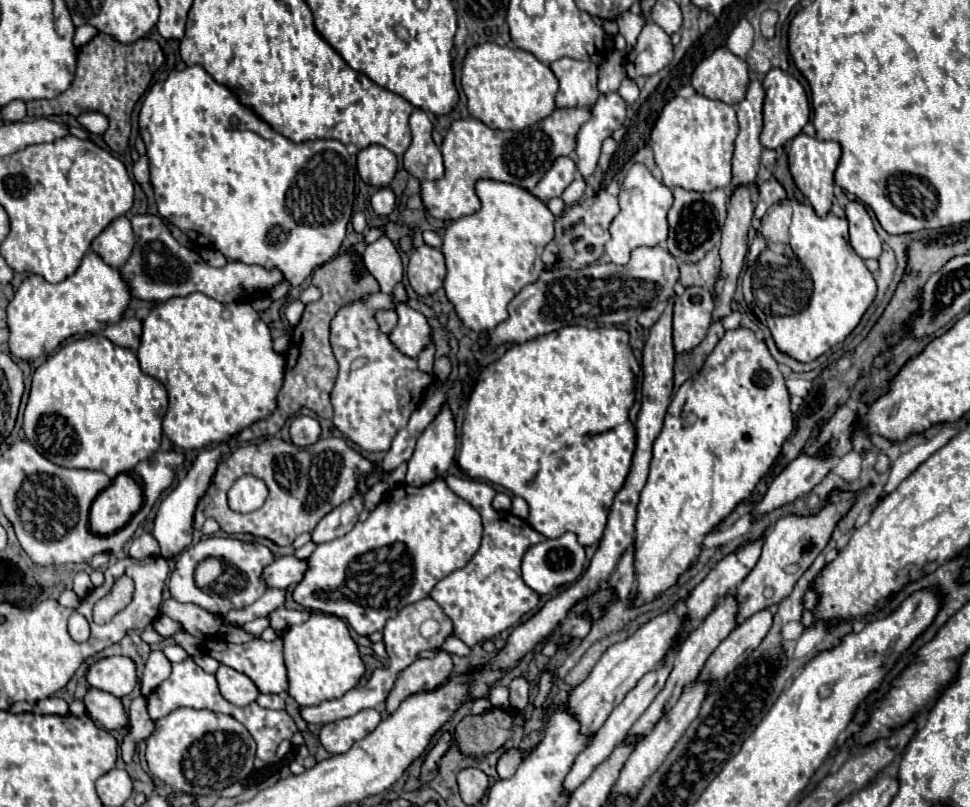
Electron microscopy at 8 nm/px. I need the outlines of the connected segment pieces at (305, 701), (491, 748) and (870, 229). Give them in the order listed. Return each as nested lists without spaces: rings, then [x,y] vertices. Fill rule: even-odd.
[[[311,614],[305,624],[291,626],[283,634],[283,644],[289,696],[295,698],[299,706],[317,706],[323,700],[337,700],[355,688],[365,674],[365,666],[347,624],[331,614]]]
[[[493,708],[481,716],[469,714],[457,724],[455,738],[459,740],[459,746],[465,754],[481,756],[495,752],[511,736],[513,718],[513,714],[501,708]]]
[[[849,202],[845,206],[849,220],[849,244],[861,258],[879,258],[881,256],[881,238],[875,230],[873,218],[861,202]]]

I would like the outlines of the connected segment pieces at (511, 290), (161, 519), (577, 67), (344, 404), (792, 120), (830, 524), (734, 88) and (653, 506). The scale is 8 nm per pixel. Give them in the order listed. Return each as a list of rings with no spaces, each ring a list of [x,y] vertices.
[[[479,180],[475,190],[481,200],[481,210],[455,220],[445,230],[445,236],[443,236],[441,252],[447,264],[447,278],[445,278],[443,288],[445,288],[449,302],[455,306],[457,318],[463,322],[467,330],[493,332],[501,322],[509,318],[507,306],[517,296],[517,292],[523,286],[535,282],[539,274],[545,270],[541,254],[555,236],[553,232],[555,216],[533,194],[513,184],[495,182],[495,180]]]
[[[227,444],[223,446],[217,446],[217,448],[209,448],[209,450],[203,450],[199,452],[197,460],[193,462],[193,466],[189,468],[187,476],[183,480],[179,480],[175,484],[175,488],[163,498],[163,502],[159,504],[157,508],[157,516],[153,520],[153,538],[159,542],[161,546],[161,556],[163,558],[173,558],[177,554],[181,554],[193,540],[193,514],[195,514],[195,508],[197,508],[197,502],[199,498],[205,494],[215,470],[217,470],[217,464],[223,456],[223,452],[227,450]]]
[[[559,58],[551,64],[553,74],[559,80],[559,94],[557,94],[557,106],[579,106],[587,108],[591,106],[597,96],[597,64],[593,62],[581,62],[573,58]]]
[[[365,294],[349,304],[345,304],[335,318],[331,320],[331,346],[333,354],[339,362],[339,376],[335,382],[335,388],[331,392],[333,402],[333,424],[339,432],[343,432],[349,440],[353,440],[357,446],[361,446],[367,452],[387,452],[391,448],[391,442],[399,428],[403,428],[413,414],[413,410],[423,402],[423,392],[433,382],[433,376],[419,370],[417,358],[409,358],[397,350],[397,346],[391,342],[389,334],[381,332],[375,312],[377,308],[371,302],[373,294]]]
[[[773,68],[765,76],[763,88],[765,88],[765,104],[763,104],[765,128],[761,132],[761,144],[765,148],[779,148],[787,140],[791,140],[795,134],[799,134],[803,130],[803,126],[809,122],[807,92],[805,92],[805,88],[801,86],[801,82],[795,76],[783,72],[781,68]]]
[[[835,488],[829,492],[825,506],[817,514],[811,514],[811,516],[787,514],[775,522],[775,526],[767,534],[763,552],[755,570],[751,570],[751,574],[737,586],[739,602],[743,602],[743,610],[739,610],[739,622],[743,622],[751,614],[767,606],[779,604],[785,596],[791,594],[795,582],[813,564],[813,560],[825,550],[837,522],[841,522],[847,516],[847,512],[855,506],[855,502],[857,502],[857,492],[853,490],[845,492],[845,490]]]
[[[721,46],[695,68],[691,84],[705,98],[737,104],[745,98],[749,84],[747,62]]]
[[[735,328],[735,330],[727,330],[725,336],[719,340],[719,344],[715,346],[715,350],[707,356],[703,368],[689,378],[673,396],[669,408],[667,408],[667,416],[665,416],[665,424],[661,434],[657,436],[655,444],[653,444],[653,460],[651,460],[651,472],[647,478],[645,488],[641,490],[641,502],[637,506],[637,522],[635,522],[635,574],[637,574],[637,594],[633,596],[633,604],[643,604],[653,600],[655,596],[659,596],[661,592],[665,592],[669,586],[673,586],[679,578],[681,572],[685,572],[693,560],[699,556],[699,544],[703,542],[703,538],[727,516],[731,514],[731,510],[745,500],[753,488],[757,486],[757,482],[769,472],[769,468],[773,466],[775,458],[781,452],[781,446],[785,442],[785,438],[791,434],[793,430],[793,414],[789,410],[789,392],[785,388],[785,380],[783,374],[779,372],[777,362],[773,360],[773,356],[769,354],[767,346],[763,340],[757,340],[755,334],[749,328]]]

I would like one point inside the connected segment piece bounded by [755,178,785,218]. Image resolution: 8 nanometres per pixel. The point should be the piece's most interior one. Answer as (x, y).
(771, 191)

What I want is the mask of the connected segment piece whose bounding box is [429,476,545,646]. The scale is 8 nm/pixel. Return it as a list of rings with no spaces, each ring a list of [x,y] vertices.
[[[447,476],[445,482],[457,496],[467,500],[481,514],[483,540],[471,562],[465,568],[455,570],[439,580],[429,596],[439,602],[445,614],[453,620],[455,636],[461,638],[467,646],[475,646],[515,626],[525,614],[537,608],[539,594],[535,594],[521,580],[521,558],[529,546],[543,542],[545,536],[539,534],[529,522],[513,516],[511,512],[495,510],[491,506],[495,490],[489,484],[455,476]]]

